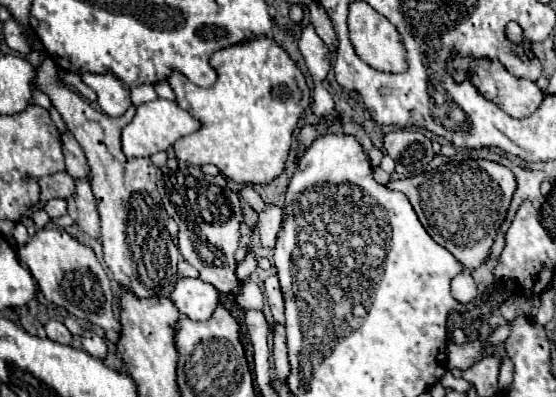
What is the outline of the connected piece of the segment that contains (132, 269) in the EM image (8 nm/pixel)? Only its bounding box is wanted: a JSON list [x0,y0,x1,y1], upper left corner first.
[36,58,178,300]

